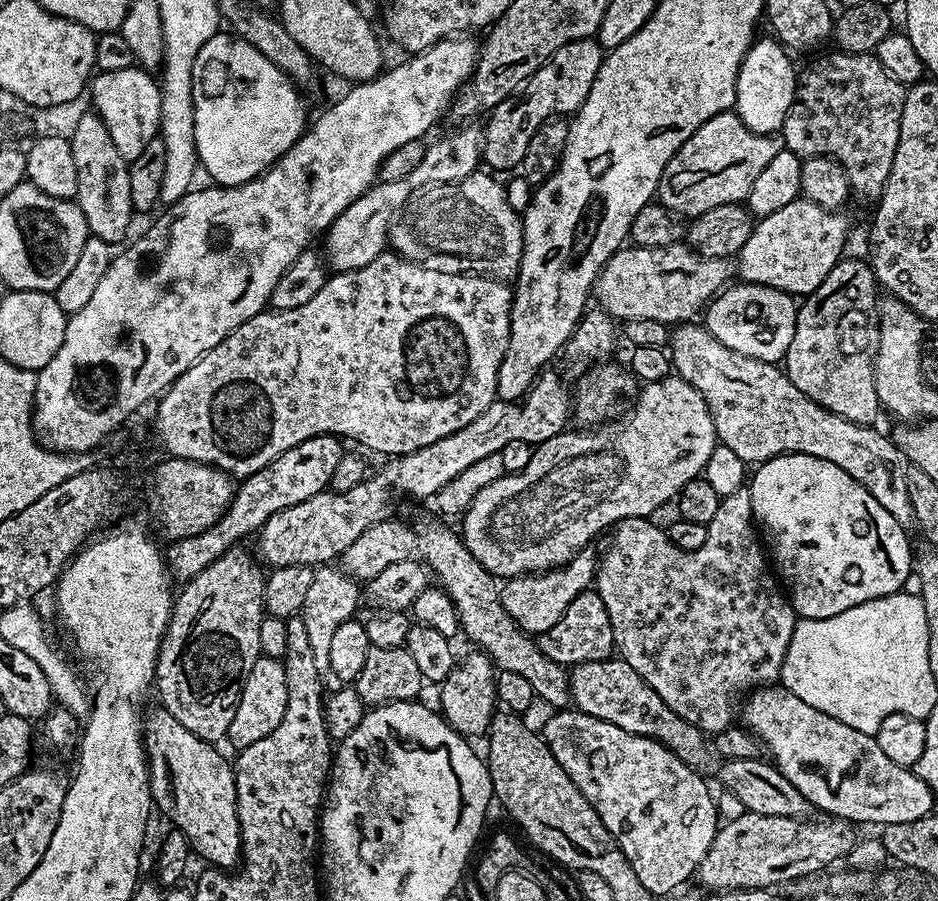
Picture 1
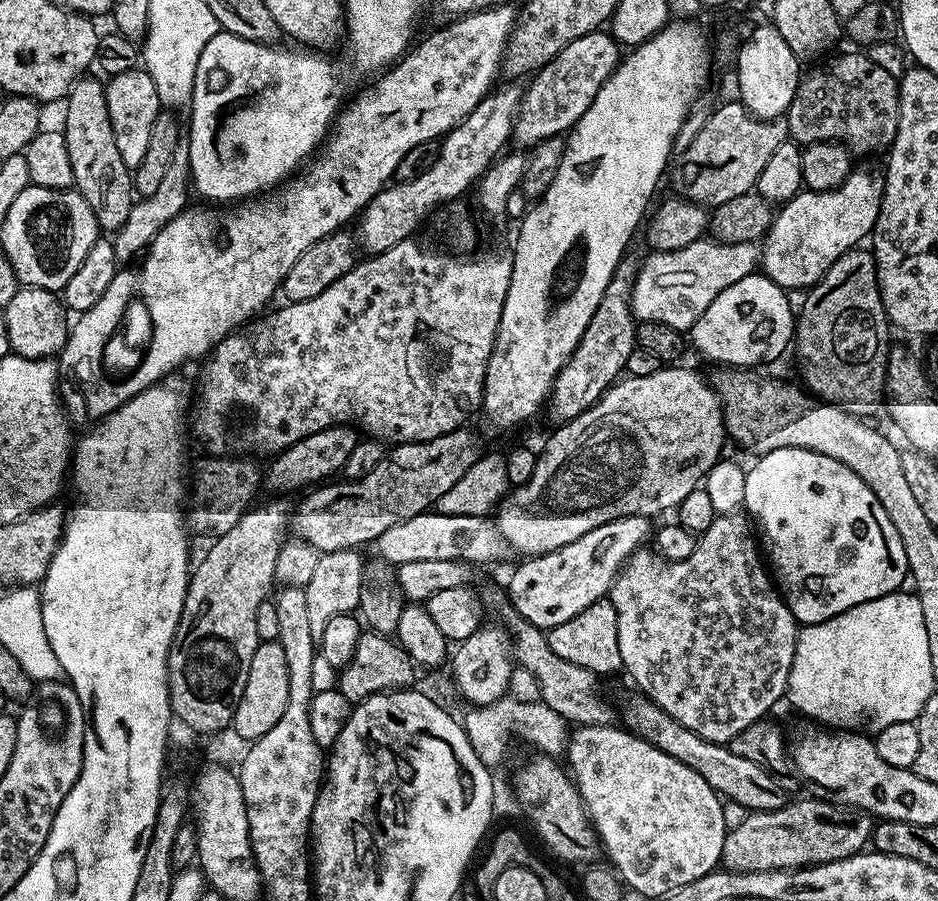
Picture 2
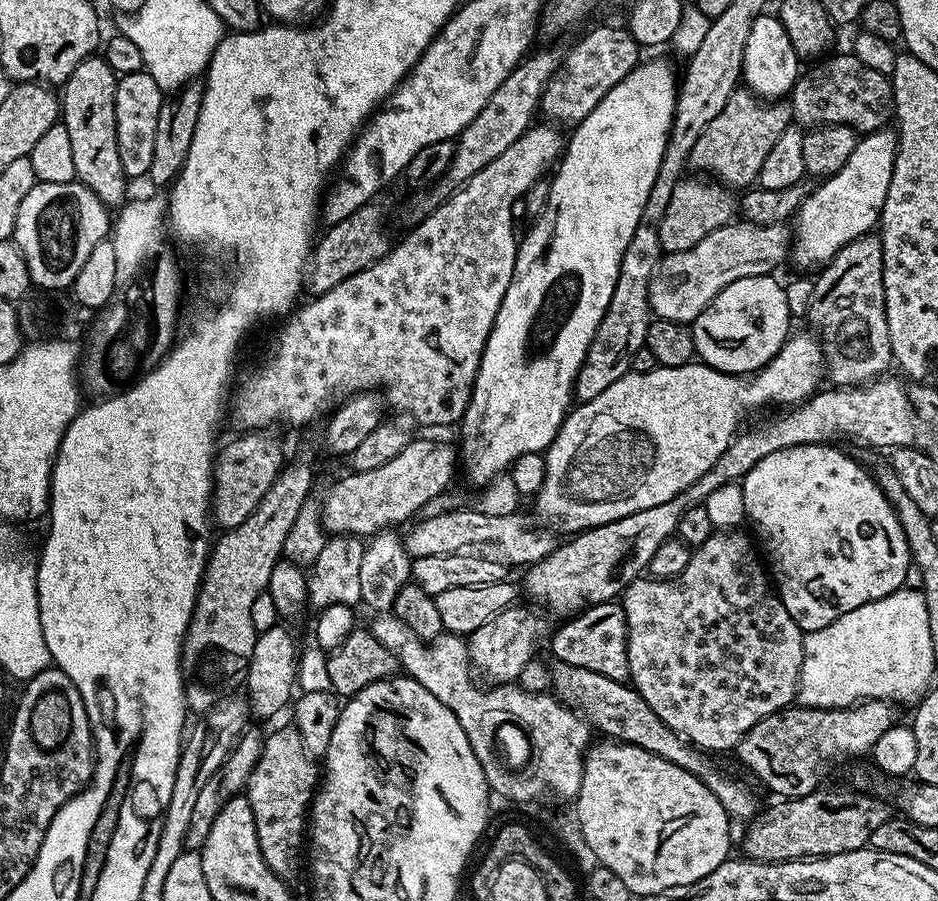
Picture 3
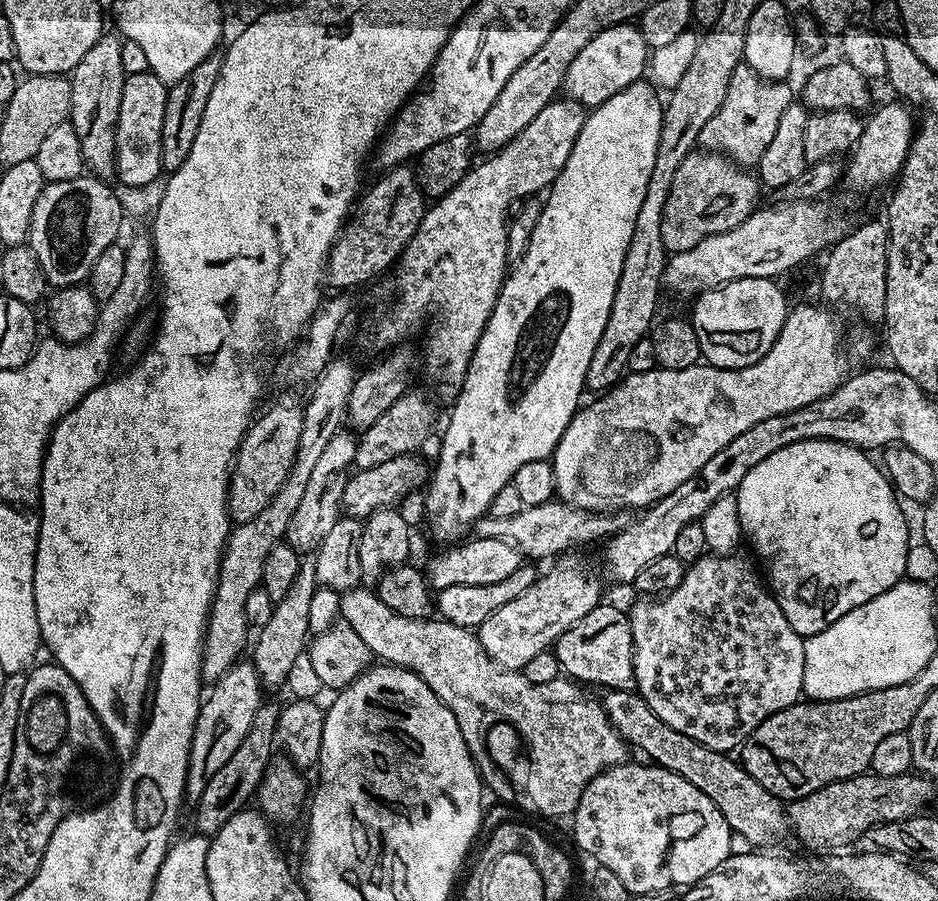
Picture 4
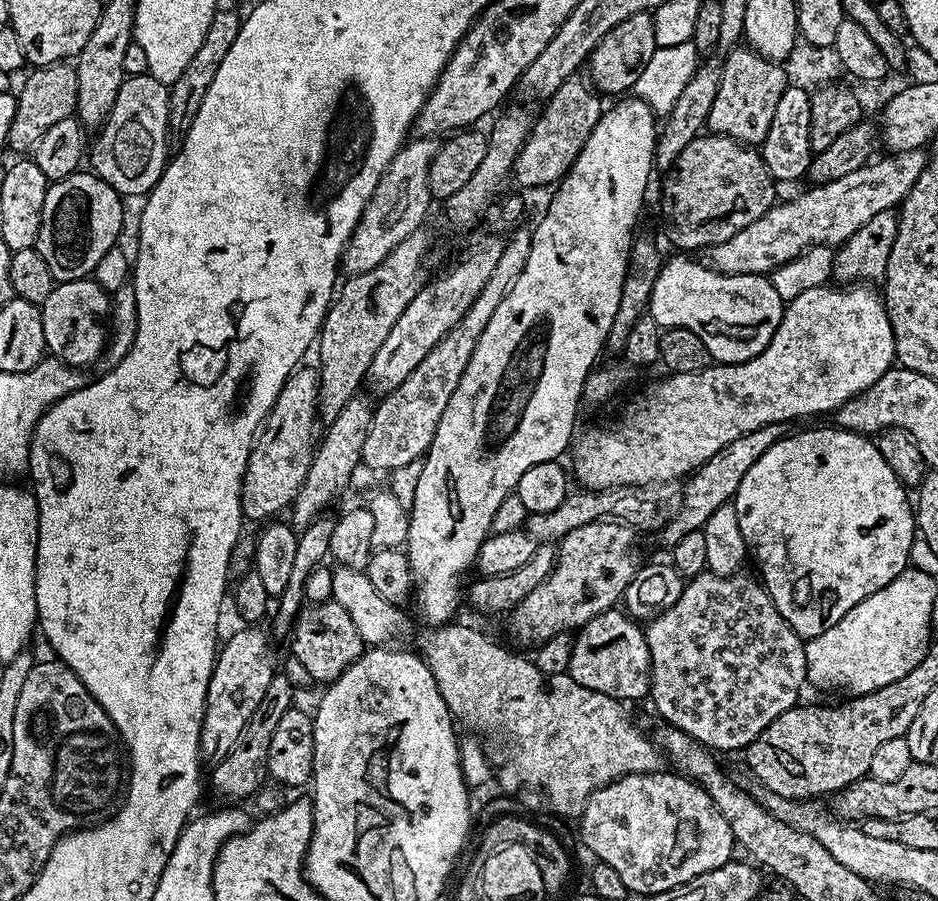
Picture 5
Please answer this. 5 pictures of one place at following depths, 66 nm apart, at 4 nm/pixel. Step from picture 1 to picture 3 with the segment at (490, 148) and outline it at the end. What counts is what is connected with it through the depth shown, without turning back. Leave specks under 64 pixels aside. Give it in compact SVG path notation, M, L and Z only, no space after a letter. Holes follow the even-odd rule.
M604 24L601 28L592 28L569 52L563 53L556 72L544 87L540 99L539 115L545 121L555 122L557 125L575 126L626 78L641 63L642 49L627 30L627 27L611 28Z

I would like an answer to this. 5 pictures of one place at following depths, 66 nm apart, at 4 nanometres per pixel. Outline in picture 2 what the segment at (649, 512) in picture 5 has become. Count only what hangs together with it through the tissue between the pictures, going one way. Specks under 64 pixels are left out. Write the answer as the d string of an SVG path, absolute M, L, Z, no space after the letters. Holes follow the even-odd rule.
M432 510L392 526L374 541L372 548L378 557L393 566L423 559L462 559L470 564L484 564L502 560L512 552L493 519L486 516L444 515Z

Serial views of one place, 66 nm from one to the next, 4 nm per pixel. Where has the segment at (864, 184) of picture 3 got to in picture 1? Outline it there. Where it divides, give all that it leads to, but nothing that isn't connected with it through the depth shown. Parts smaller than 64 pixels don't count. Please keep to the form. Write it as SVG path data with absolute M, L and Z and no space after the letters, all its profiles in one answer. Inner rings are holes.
M806 199L790 202L774 214L759 217L755 221L746 246L738 254L739 279L746 284L761 284L777 288L796 298L818 290L845 255L844 243L848 240L848 220L839 211L831 212Z

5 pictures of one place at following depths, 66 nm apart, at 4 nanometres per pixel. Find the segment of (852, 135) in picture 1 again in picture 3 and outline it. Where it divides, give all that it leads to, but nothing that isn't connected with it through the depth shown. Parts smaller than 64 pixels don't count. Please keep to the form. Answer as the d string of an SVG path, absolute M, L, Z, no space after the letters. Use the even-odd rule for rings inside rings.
M832 54L811 66L813 68L809 72L808 69L801 71L790 93L792 119L797 125L848 124L857 133L867 134L885 127L888 119L893 119L892 82L889 77L858 62L853 55Z

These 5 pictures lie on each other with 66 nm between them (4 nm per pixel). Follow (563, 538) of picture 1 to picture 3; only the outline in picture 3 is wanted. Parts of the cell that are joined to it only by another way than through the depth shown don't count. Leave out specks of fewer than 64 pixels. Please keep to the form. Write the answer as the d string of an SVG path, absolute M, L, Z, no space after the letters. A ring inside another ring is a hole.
M804 332L798 333L797 336L796 333L789 335L774 359L765 368L751 374L720 372L703 362L693 362L677 368L657 366L651 368L648 372L628 372L622 378L618 378L618 382L606 386L606 390L602 390L602 394L598 394L598 398L577 403L565 416L564 421L560 423L560 429L556 437L552 439L552 445L543 453L543 458L546 462L546 474L542 478L542 486L537 490L534 497L536 512L545 520L543 522L545 525L554 526L552 524L557 524L562 531L568 532L566 534L575 534L583 532L585 528L597 528L606 522L614 522L618 518L626 518L638 510L650 510L650 506L662 506L662 502L670 502L675 496L686 491L691 484L698 482L698 478L702 478L702 474L706 474L706 470L710 470L710 466L714 466L714 462L718 462L720 455L732 445L733 439L741 427L741 425L739 426L740 419L751 408L760 408L763 404L795 406L813 395L821 387L820 379L823 381L825 376L824 352L820 348L820 341L815 335L809 334L807 336Z

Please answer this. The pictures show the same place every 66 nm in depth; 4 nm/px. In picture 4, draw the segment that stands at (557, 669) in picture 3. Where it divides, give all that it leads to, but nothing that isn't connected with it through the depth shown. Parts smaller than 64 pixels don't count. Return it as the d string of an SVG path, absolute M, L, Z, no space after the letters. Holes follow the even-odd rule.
M607 689L603 693L602 703L608 711L610 722L614 730L623 738L624 743L645 752L649 761L655 762L660 768L670 770L686 782L691 782L722 810L722 818L732 827L733 833L745 840L745 845L755 846L764 850L767 844L776 844L783 838L784 832L789 831L785 805L766 786L754 782L754 778L744 769L739 759L723 752L715 752L702 742L694 742L694 738L686 738L686 734L678 734L674 726L666 726L650 706L646 706L644 699L635 691Z

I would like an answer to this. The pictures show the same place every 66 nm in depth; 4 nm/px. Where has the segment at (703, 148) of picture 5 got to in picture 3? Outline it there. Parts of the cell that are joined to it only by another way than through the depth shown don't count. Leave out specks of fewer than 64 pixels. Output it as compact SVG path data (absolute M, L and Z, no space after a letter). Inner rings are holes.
M681 178L674 186L674 194L671 195L670 202L666 205L666 214L662 214L662 222L658 230L661 253L681 252L690 250L690 246L698 246L698 242L706 238L706 234L729 223L737 211L737 197L725 185L719 182L709 182L704 178L688 179Z

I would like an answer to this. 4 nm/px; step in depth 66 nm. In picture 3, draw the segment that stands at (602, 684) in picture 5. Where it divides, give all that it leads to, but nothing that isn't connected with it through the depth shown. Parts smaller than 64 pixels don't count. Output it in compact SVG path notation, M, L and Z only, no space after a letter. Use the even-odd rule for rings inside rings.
M609 602L607 604L593 604L591 608L585 608L583 612L577 612L575 616L565 619L560 629L553 631L552 656L562 662L570 662L570 666L582 666L582 670L594 670L594 674L606 674L606 678L627 681L628 675L628 627L626 626L626 614L623 603Z

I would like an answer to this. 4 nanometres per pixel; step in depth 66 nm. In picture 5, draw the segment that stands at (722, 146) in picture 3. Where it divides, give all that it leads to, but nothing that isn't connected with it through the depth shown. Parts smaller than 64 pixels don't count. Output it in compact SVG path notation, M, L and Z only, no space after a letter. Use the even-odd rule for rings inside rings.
M737 46L725 56L728 57L720 64L718 94L714 106L710 106L707 131L717 136L728 136L741 144L759 146L770 130L770 122L774 122L778 101L790 87L787 74L777 61L762 58L747 46Z

